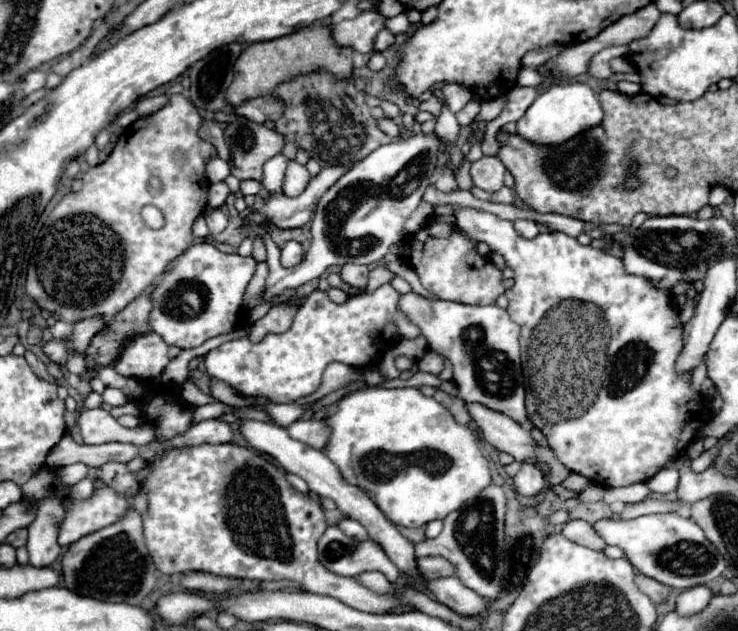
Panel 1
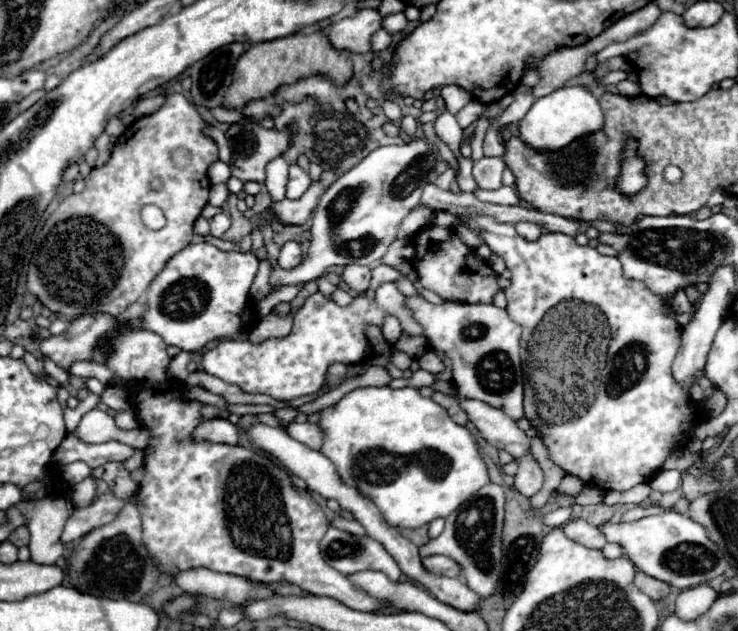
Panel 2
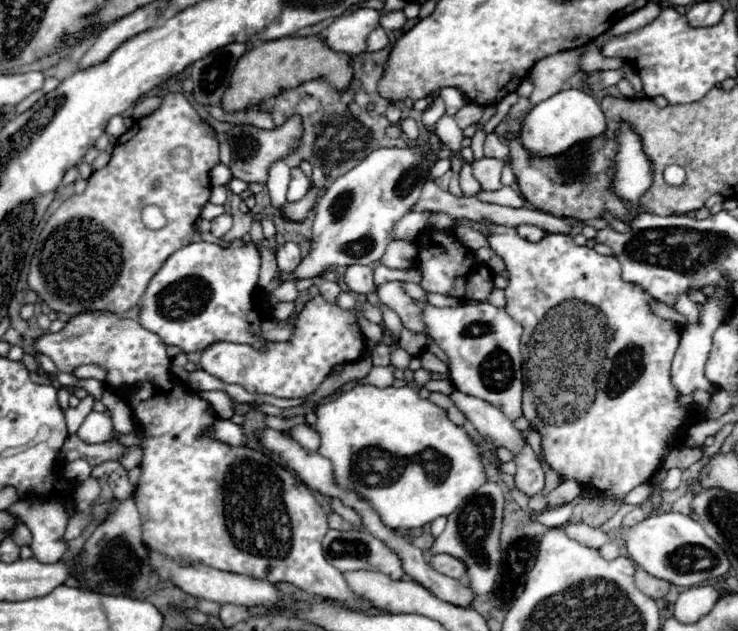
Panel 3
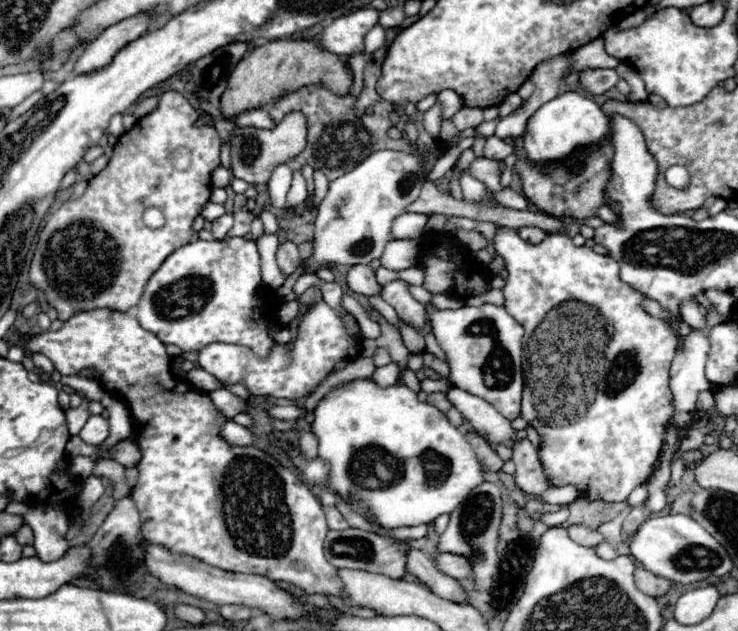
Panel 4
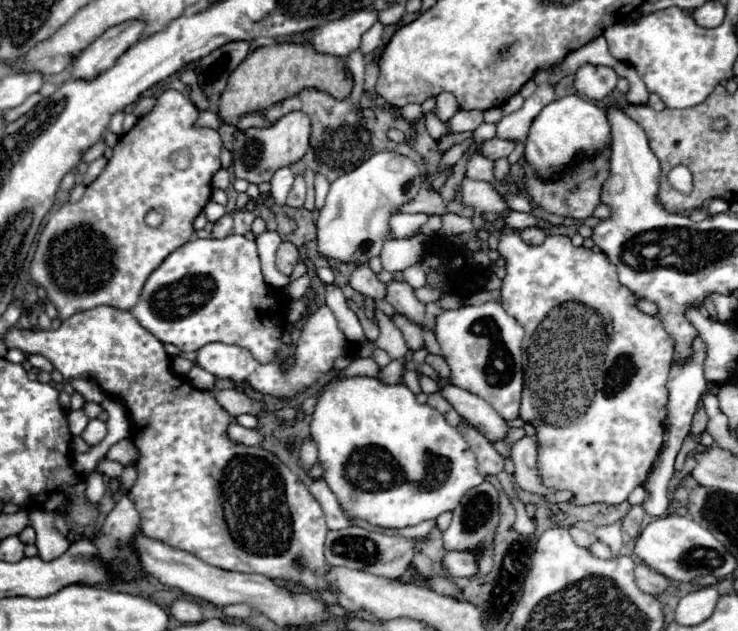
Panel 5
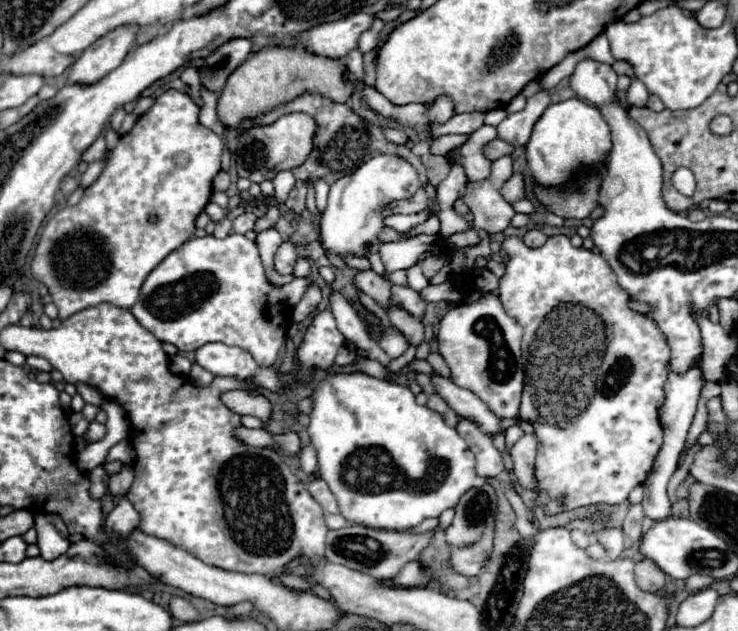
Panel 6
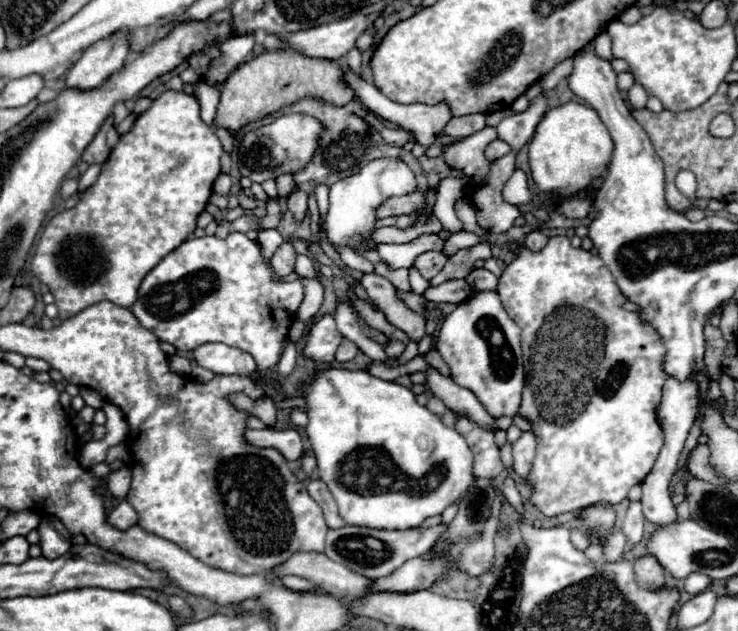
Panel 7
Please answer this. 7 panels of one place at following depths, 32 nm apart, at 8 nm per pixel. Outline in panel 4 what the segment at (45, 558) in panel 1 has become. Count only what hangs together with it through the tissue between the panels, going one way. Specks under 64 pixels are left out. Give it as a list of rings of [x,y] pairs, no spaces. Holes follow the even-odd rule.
[[[10,502],[6,512],[24,516],[26,524],[34,530],[34,548],[40,560],[58,560],[70,548],[66,540],[70,514],[64,506],[28,506]]]

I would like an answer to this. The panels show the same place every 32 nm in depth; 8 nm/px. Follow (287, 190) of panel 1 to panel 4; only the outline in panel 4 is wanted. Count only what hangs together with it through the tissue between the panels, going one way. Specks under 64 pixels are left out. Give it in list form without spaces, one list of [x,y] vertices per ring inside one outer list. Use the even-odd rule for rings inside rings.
[[[294,172],[294,180],[292,180],[292,188],[288,192],[288,206],[298,206],[306,200],[306,182],[302,178],[302,172]]]

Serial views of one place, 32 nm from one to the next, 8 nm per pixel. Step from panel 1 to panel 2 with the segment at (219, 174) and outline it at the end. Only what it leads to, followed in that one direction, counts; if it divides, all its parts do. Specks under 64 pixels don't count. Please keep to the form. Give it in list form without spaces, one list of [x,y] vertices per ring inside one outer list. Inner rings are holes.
[[[218,160],[216,164],[210,166],[210,170],[208,170],[208,178],[210,178],[212,184],[226,184],[228,178],[230,178],[230,166]]]

